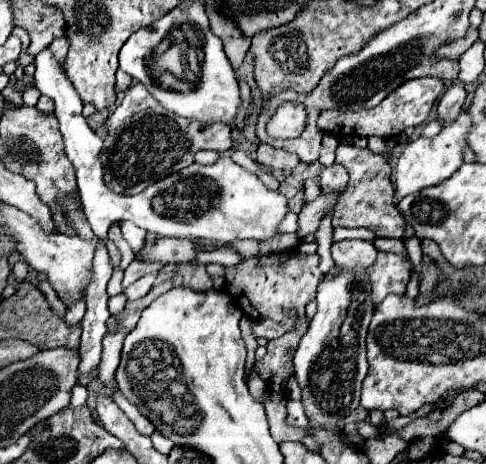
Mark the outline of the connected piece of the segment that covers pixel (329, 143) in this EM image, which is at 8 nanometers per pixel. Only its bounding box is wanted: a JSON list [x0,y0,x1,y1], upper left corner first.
[319,133,339,165]

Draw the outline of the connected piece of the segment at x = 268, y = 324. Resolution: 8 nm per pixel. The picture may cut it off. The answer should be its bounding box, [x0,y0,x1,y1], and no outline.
[252,318,289,340]

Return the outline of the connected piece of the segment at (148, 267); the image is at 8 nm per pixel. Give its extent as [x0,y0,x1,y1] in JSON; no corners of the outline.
[123,261,163,287]

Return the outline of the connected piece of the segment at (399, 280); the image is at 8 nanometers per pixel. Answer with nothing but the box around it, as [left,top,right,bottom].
[367,253,413,305]

